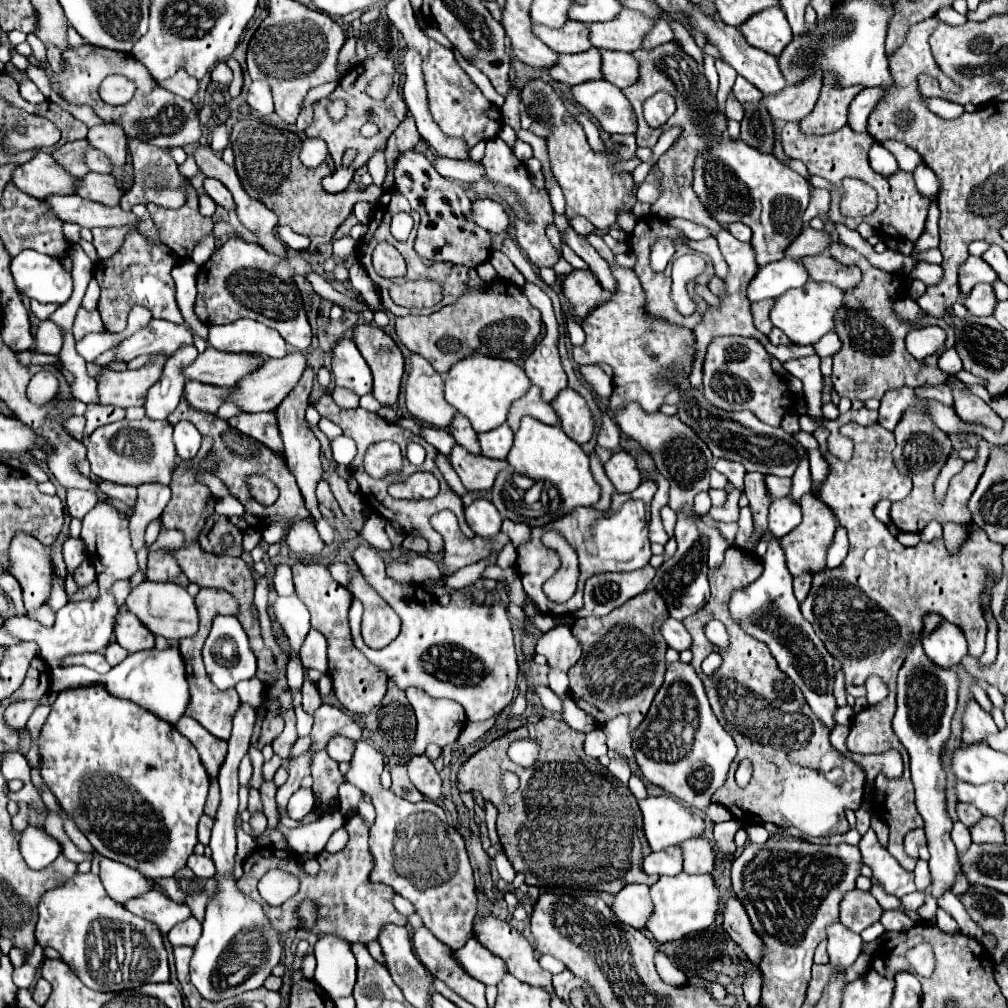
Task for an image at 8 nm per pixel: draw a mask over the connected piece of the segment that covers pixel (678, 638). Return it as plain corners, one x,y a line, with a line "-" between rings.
670,617
670,619
664,621
664,625
662,625
660,631
662,631
666,643
668,643
672,649
676,649
676,651
690,649
692,637
690,637
690,633
686,631
686,627
684,627
680,621
676,621
676,619

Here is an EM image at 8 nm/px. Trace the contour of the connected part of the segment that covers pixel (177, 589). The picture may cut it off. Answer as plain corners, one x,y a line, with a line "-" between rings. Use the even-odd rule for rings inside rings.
142,581
136,589
126,597
126,607
154,633
162,635
168,641
178,641
184,637
192,637
198,631
198,611
194,605
194,597
176,583
152,583

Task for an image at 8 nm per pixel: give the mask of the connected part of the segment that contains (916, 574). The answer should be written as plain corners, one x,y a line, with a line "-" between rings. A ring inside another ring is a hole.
858,423
840,427
840,433
854,441
854,455
848,463
828,453
828,429
818,429
814,433
822,455
830,465
830,475
818,489
812,489
812,493
834,511
841,526
848,531
850,553
840,567
820,569
814,573
812,589
800,609
802,615
812,623
828,653
842,663
846,685
864,685
870,675
878,675
890,691
884,701
866,707
854,717
846,747
852,753
880,753
886,749
898,749
902,753
906,767
904,775
900,779
886,779
884,775
878,775
874,780
870,809
890,829
890,855
906,871
914,871
916,861
904,853
902,839
908,831
922,827
924,823
914,805
908,753
892,731
896,707
896,673
904,661
904,653
912,643
912,637
922,629
922,617
928,613
938,613
958,625
964,633
970,655
980,657
984,653
988,623
982,595
986,591
988,579
996,577
994,569
1002,569
1004,547
988,541
984,531
970,531
956,553
946,549
944,539
918,543
916,547
900,545
886,525
882,525
872,513
880,499
900,501
912,489
912,479
900,473
894,465
894,433
882,425
862,427

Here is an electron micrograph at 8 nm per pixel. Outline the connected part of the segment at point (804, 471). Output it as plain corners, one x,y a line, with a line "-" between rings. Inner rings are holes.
804,459
800,463
800,469
796,469
794,477
792,477
792,489
790,489
790,495
788,497
794,497
794,503
800,503
800,497
804,493
808,493
812,487
812,481
810,481
810,469
808,469
808,459

